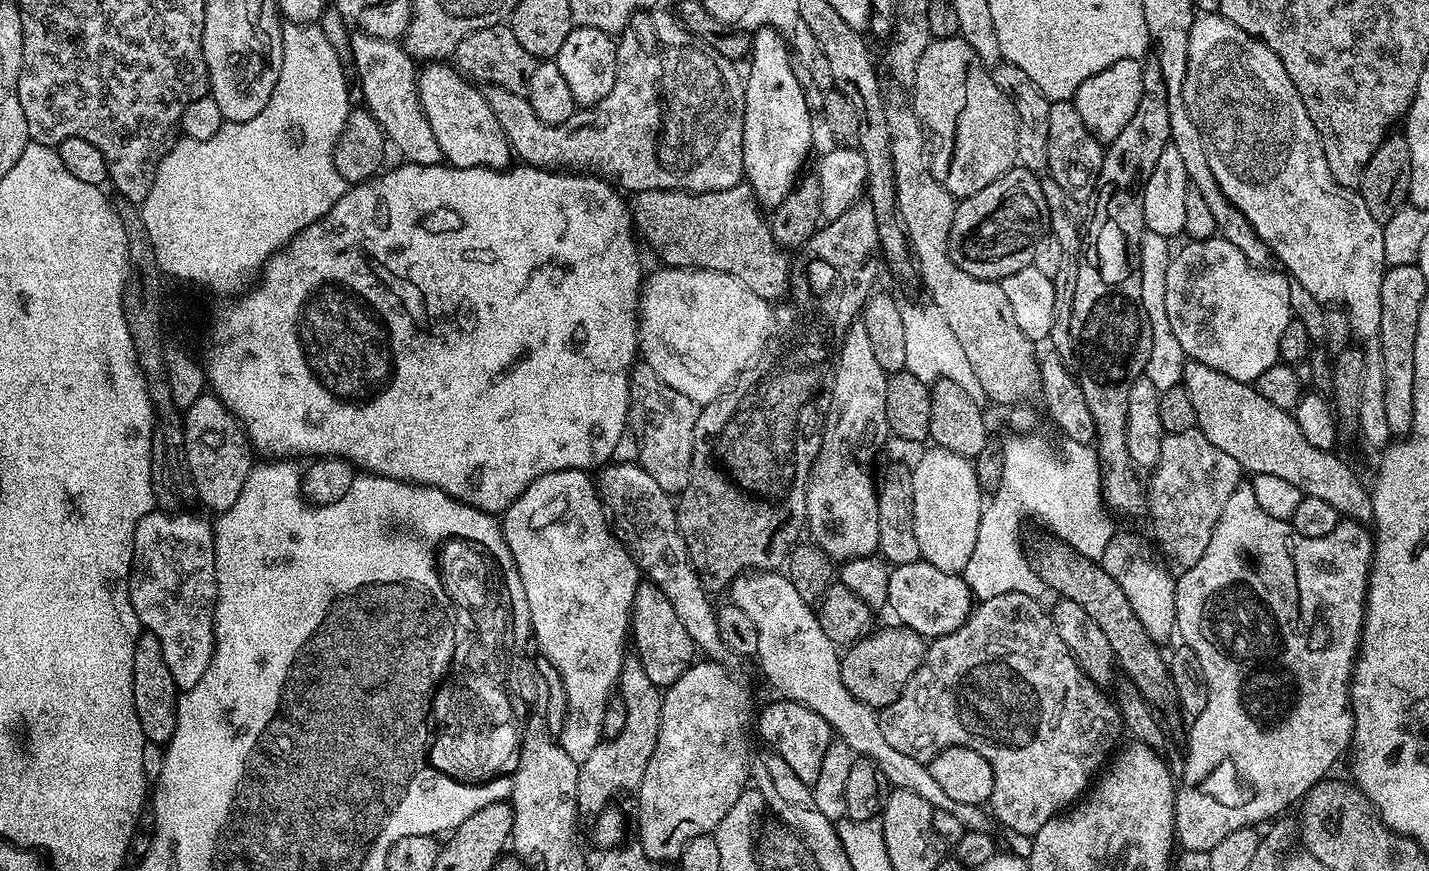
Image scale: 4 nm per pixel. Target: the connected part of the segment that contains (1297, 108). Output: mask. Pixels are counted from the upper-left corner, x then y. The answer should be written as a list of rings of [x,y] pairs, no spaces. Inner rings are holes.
[[[1200,14],[1193,19],[1190,30],[1190,50],[1188,51],[1188,69],[1186,70],[1186,82],[1184,83],[1184,101],[1190,110],[1190,118],[1202,130],[1202,138],[1206,142],[1206,150],[1210,158],[1210,170],[1222,190],[1224,197],[1232,203],[1248,220],[1248,225],[1256,232],[1256,237],[1268,245],[1268,251],[1273,257],[1280,259],[1280,264],[1285,268],[1283,271],[1289,277],[1297,279],[1309,291],[1314,298],[1320,300],[1324,306],[1330,304],[1341,304],[1348,311],[1346,324],[1351,328],[1351,335],[1375,337],[1380,330],[1380,319],[1382,318],[1382,278],[1386,271],[1384,262],[1384,230],[1381,221],[1366,210],[1366,202],[1361,198],[1359,191],[1355,188],[1342,186],[1330,174],[1330,166],[1326,162],[1326,154],[1322,150],[1322,142],[1314,122],[1310,122],[1306,106],[1294,86],[1290,82],[1290,74],[1286,74],[1286,66],[1278,57],[1267,48],[1264,43],[1256,37],[1246,34],[1234,22],[1230,22],[1219,14]]]

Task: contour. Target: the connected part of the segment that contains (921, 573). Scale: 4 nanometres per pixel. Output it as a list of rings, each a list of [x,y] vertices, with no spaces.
[[[921,559],[912,564],[895,565],[889,571],[887,611],[892,611],[903,627],[914,630],[920,636],[935,638],[958,630],[973,607],[974,597],[963,575],[938,570]]]

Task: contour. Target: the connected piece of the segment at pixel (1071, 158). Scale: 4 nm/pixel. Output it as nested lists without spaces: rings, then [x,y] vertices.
[[[1058,100],[1049,106],[1048,166],[1047,175],[1062,188],[1068,196],[1077,202],[1091,197],[1102,170],[1105,149],[1100,141],[1086,130],[1082,114],[1078,114],[1072,100]]]

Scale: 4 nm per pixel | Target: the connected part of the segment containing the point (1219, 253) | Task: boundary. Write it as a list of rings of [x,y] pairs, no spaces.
[[[1219,234],[1205,240],[1188,240],[1184,242],[1180,249],[1175,249],[1172,261],[1168,263],[1168,269],[1166,270],[1166,318],[1170,318],[1170,330],[1174,330],[1174,338],[1178,338],[1184,355],[1189,361],[1202,362],[1206,366],[1210,366],[1243,384],[1252,384],[1263,372],[1270,370],[1270,366],[1277,364],[1280,360],[1278,342],[1282,338],[1289,320],[1293,319],[1293,314],[1288,306],[1290,295],[1287,289],[1287,279],[1283,275],[1280,275],[1281,277],[1271,276],[1266,271],[1250,264],[1246,254],[1242,254],[1242,250],[1238,250],[1238,246],[1234,246]]]

